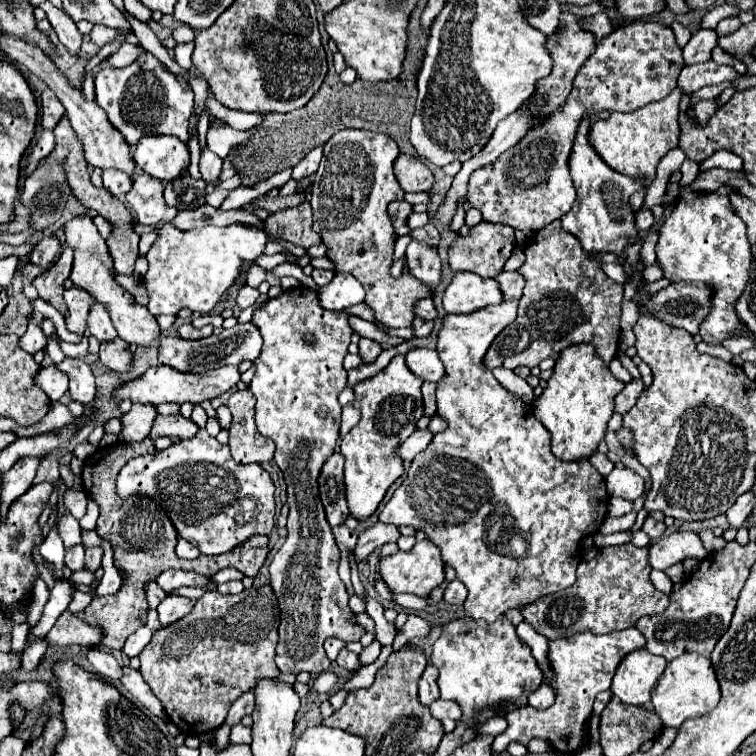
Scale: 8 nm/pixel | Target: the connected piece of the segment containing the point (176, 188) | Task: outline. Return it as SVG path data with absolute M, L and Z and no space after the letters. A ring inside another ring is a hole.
M180 177L180 181L170 181L164 189L164 201L176 209L200 207L206 203L206 183L202 179Z

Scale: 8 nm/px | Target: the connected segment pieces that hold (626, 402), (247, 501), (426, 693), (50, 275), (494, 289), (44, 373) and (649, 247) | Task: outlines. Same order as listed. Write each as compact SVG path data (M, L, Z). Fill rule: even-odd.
M634 379L632 383L628 383L628 385L614 397L614 413L620 413L620 415L628 413L628 411L636 405L636 399L638 399L638 395L642 393L642 389L644 389L644 385L642 385L642 381L638 381L638 379Z
M200 429L192 439L178 441L154 455L130 459L118 475L118 495L130 497L134 493L148 495L158 505L162 505L176 525L178 535L198 547L204 555L228 553L248 537L270 535L270 531L274 529L274 483L270 475L258 463L238 465L230 457L228 445L220 445L206 433L206 429Z
M428 665L422 679L420 679L420 703L422 705L430 705L432 701L438 699L436 677L438 677L438 671L434 669L434 665Z
M66 247L60 259L32 281L40 297L48 301L52 307L56 307L60 313L66 313L66 303L62 293L64 293L64 283L70 277L70 269L72 269L72 249Z
M456 273L442 297L446 313L472 313L500 301L502 291L498 281L480 277L476 273Z
M56 365L44 367L36 375L36 383L44 389L44 393L50 397L50 401L58 401L66 391L68 391L68 377Z
M653 225L650 230L650 233L644 239L644 244L641 249L642 263L645 268L654 264L657 258L655 247L659 237L659 227L658 225Z

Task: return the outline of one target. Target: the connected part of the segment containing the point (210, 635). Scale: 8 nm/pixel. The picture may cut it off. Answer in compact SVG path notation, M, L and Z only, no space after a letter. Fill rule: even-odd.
M270 585L244 589L240 595L222 595L218 591L204 593L194 609L180 621L154 631L152 641L140 653L140 673L160 699L168 719L184 735L202 735L220 727L230 705L244 693L256 687L262 679L276 679L280 675L274 663L274 649L278 643L280 609Z

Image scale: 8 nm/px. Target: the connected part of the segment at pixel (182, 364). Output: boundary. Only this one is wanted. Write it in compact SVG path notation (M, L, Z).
M238 323L232 329L224 329L220 335L210 335L196 341L182 337L162 337L158 345L158 361L160 365L168 365L180 373L204 373L222 365L240 365L242 361L254 361L260 355L260 349L262 337L258 329L252 323Z

